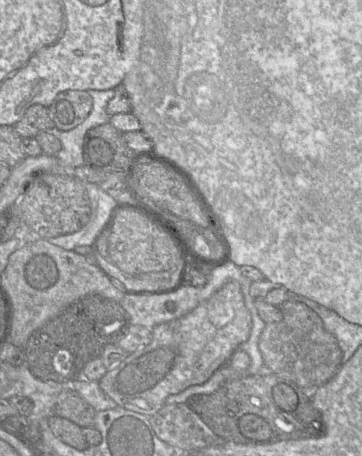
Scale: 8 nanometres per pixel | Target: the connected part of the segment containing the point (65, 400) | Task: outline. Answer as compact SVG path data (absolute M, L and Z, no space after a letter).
M65 388L58 396L54 414L66 418L81 428L92 427L96 411L77 392Z

